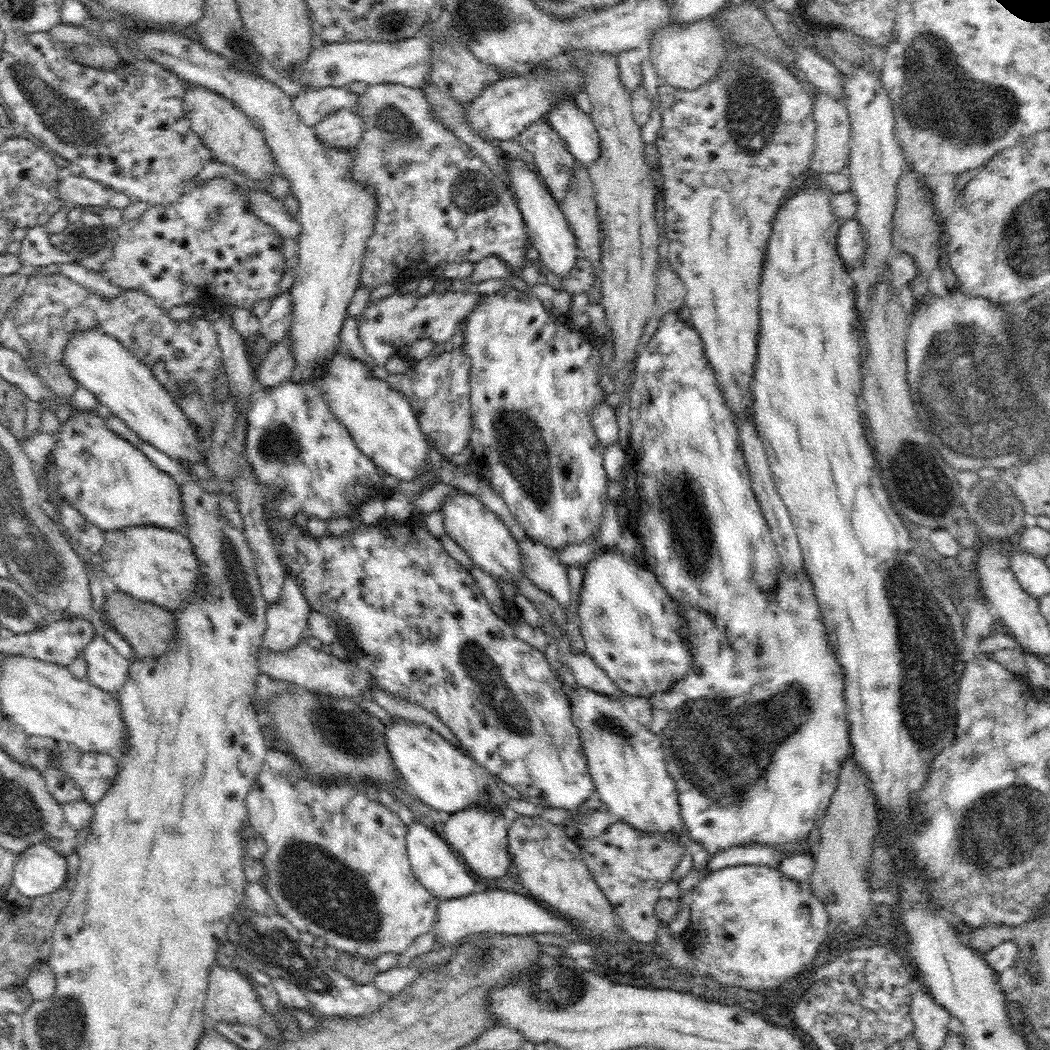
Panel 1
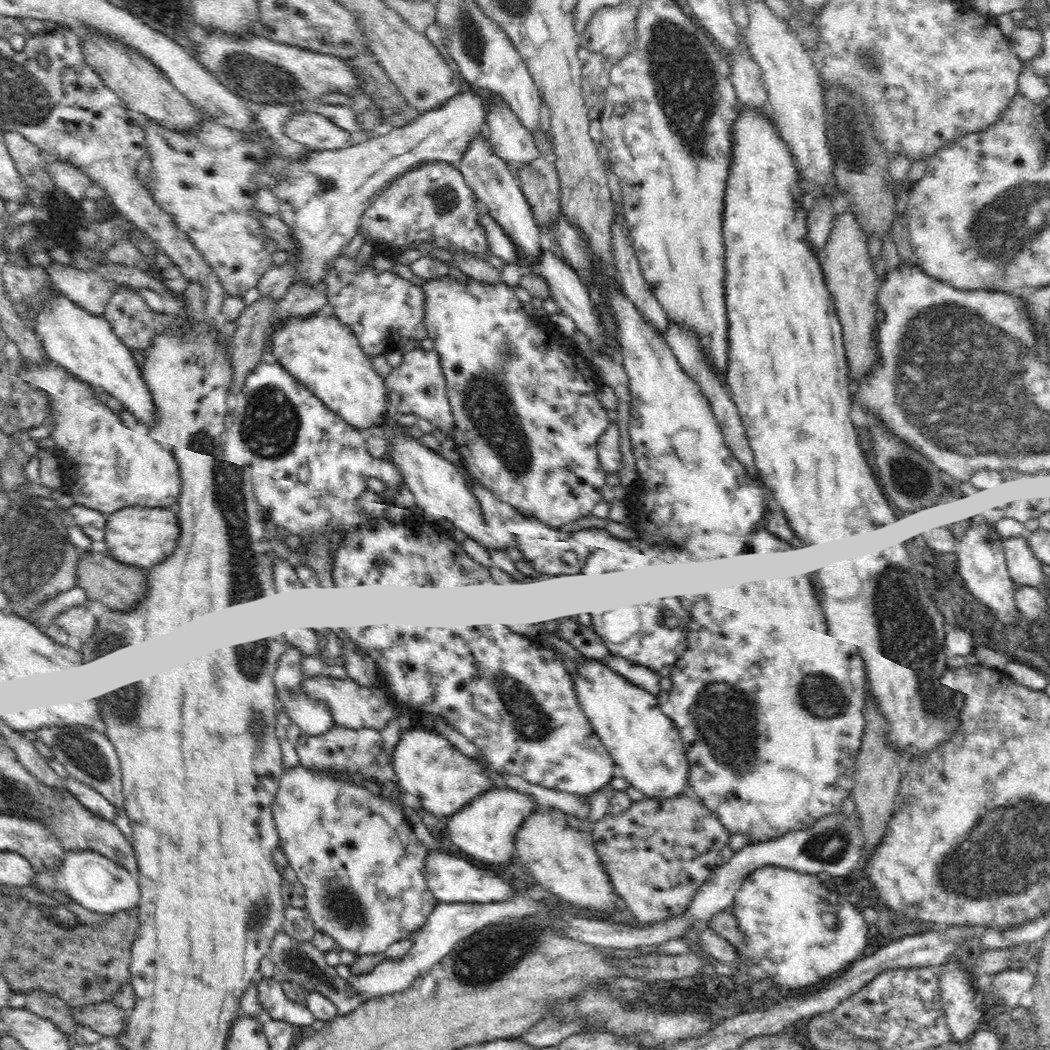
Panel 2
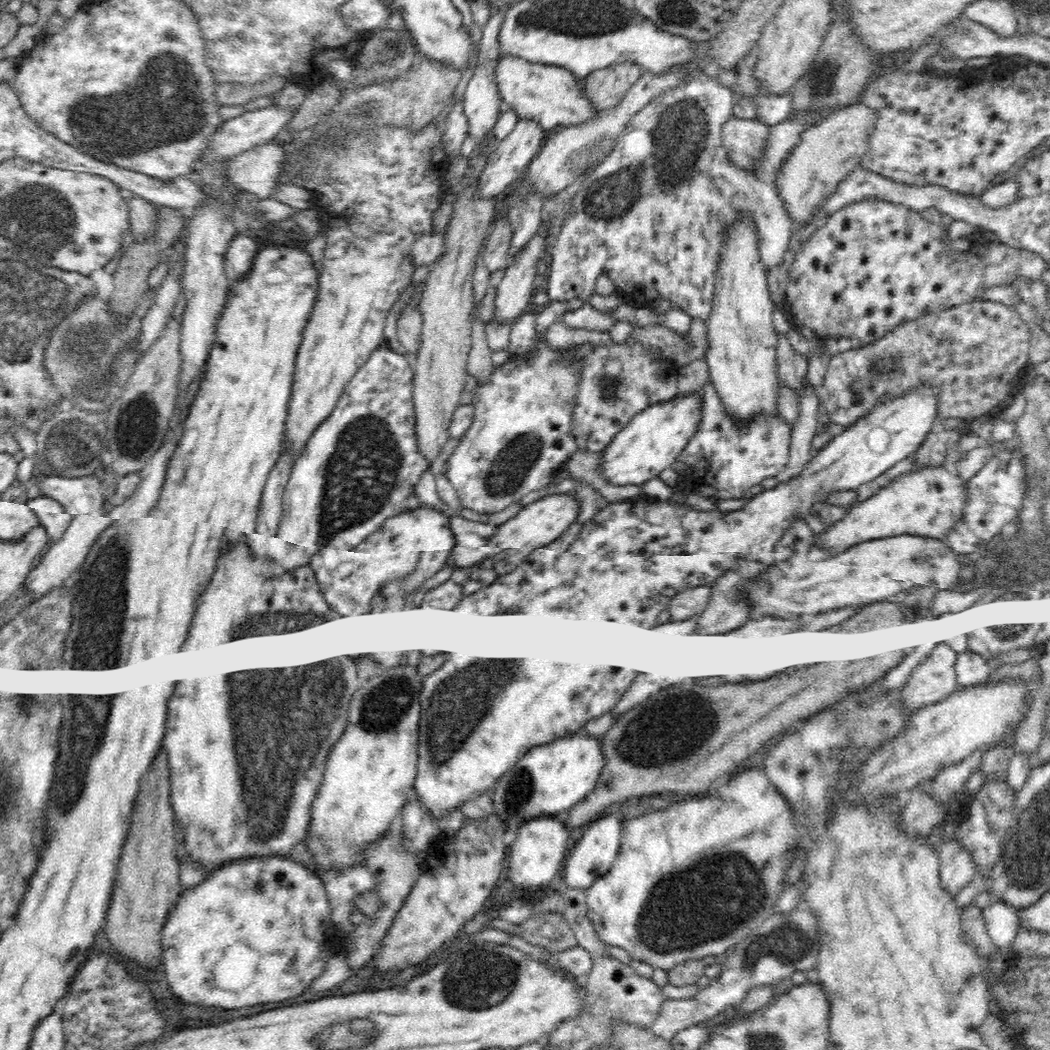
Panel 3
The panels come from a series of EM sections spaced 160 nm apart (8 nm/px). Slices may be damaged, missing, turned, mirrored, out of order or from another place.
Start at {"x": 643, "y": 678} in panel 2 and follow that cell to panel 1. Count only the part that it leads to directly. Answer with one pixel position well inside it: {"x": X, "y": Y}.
{"x": 589, "y": 675}

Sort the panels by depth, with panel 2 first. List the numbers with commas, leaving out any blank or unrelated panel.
2, 1, 3

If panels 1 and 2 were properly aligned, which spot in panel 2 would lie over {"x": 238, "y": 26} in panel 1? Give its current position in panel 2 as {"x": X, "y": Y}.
{"x": 179, "y": 14}

